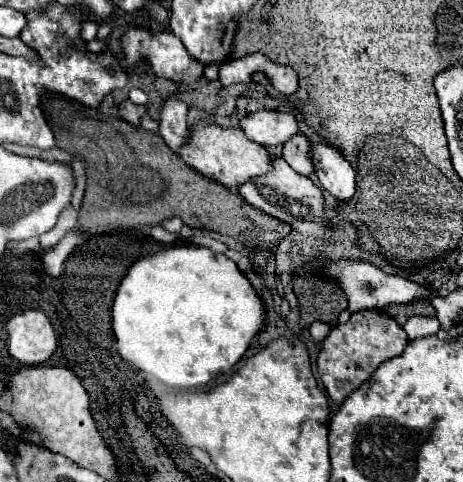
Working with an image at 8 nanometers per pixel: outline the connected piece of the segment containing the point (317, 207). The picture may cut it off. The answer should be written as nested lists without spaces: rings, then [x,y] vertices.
[[[273,159],[273,173],[267,173],[265,177],[259,177],[257,181],[247,181],[241,185],[239,193],[259,211],[273,215],[279,221],[285,221],[295,229],[297,233],[313,239],[331,239],[331,227],[325,221],[325,199],[323,191],[309,179],[299,173],[295,173],[285,159]]]

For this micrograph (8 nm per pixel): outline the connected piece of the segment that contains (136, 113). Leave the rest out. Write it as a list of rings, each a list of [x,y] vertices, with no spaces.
[[[123,101],[119,105],[119,115],[123,121],[127,121],[129,125],[133,127],[139,127],[141,125],[141,117],[147,113],[147,107],[141,107],[141,105],[135,105],[131,101]]]

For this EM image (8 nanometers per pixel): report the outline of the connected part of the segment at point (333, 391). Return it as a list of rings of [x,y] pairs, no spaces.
[[[365,309],[355,311],[347,323],[335,325],[327,339],[321,345],[321,353],[317,357],[317,371],[319,377],[335,403],[343,403],[355,389],[359,389],[373,371],[387,359],[401,355],[407,347],[409,339],[401,325],[395,323],[385,311],[381,309]]]

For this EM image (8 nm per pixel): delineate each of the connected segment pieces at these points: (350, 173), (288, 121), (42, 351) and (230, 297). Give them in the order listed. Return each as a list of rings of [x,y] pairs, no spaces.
[[[315,143],[315,145],[313,145],[313,163],[317,165],[317,177],[319,177],[319,181],[321,181],[321,187],[323,187],[325,191],[329,191],[335,199],[339,199],[339,201],[349,201],[349,199],[355,195],[355,171],[353,171],[353,167],[349,165],[349,161],[347,161],[335,147]]]
[[[257,111],[241,119],[241,129],[245,129],[245,135],[251,137],[251,141],[257,141],[265,147],[283,145],[289,141],[289,137],[299,133],[299,123],[295,115],[281,113],[281,111]]]
[[[27,311],[7,323],[9,353],[23,365],[37,365],[51,357],[57,347],[53,327],[45,313]]]
[[[174,245],[156,252],[155,255],[141,257],[129,269],[129,273],[125,275],[125,279],[121,281],[121,285],[117,289],[117,295],[115,295],[115,301],[113,301],[113,329],[115,329],[115,335],[117,335],[117,349],[119,349],[121,357],[125,357],[137,369],[141,369],[141,371],[157,377],[159,381],[163,381],[165,385],[169,385],[171,389],[177,389],[177,391],[185,391],[185,389],[193,389],[193,387],[203,387],[203,385],[211,383],[217,375],[229,373],[233,369],[233,365],[245,355],[245,351],[249,349],[249,345],[255,339],[255,335],[259,335],[267,327],[267,323],[269,321],[267,321],[265,301],[255,291],[255,287],[245,277],[245,273],[239,271],[239,267],[229,257],[225,257],[223,253],[213,253],[207,247]]]

